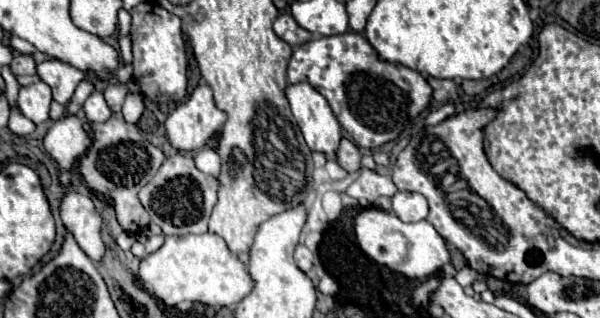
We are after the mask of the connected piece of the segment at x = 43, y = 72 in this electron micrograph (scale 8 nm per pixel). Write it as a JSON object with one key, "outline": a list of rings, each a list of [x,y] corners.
{"outline":[[[50,59],[50,61],[42,61],[36,65],[36,71],[38,71],[38,77],[50,85],[52,89],[52,97],[54,101],[66,105],[70,103],[72,95],[74,95],[74,89],[80,81],[89,79],[86,73],[80,73],[78,69],[74,69],[72,65],[68,63],[62,63],[62,61],[56,61],[56,59]]]}

